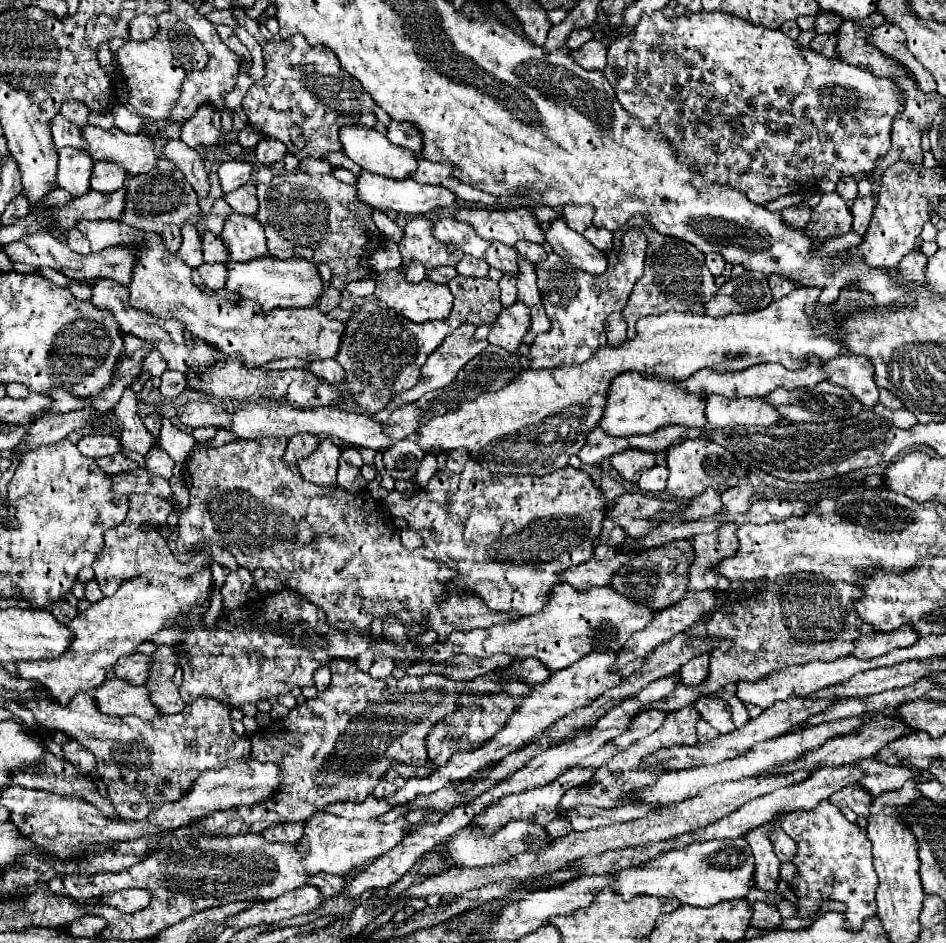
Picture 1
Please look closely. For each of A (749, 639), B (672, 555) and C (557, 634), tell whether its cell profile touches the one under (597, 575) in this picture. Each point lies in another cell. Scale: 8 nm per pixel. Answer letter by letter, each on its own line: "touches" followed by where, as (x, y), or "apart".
A: apart
B: touches (618, 568)
C: touches (582, 590)

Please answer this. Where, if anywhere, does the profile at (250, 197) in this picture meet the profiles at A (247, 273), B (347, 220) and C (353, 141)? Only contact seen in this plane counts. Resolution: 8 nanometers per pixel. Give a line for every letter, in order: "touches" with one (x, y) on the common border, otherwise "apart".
A: apart
B: touches (257, 199)
C: apart

